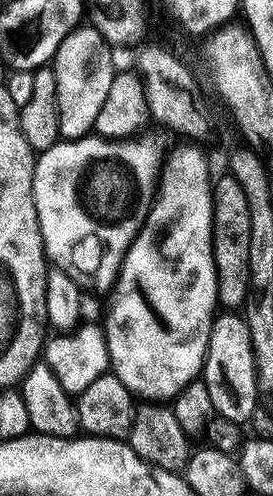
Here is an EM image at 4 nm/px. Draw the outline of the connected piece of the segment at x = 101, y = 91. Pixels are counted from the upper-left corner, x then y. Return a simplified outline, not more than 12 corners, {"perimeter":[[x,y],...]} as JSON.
{"perimeter":[[91,26],[51,67],[62,140],[90,135],[111,91],[114,49]]}

